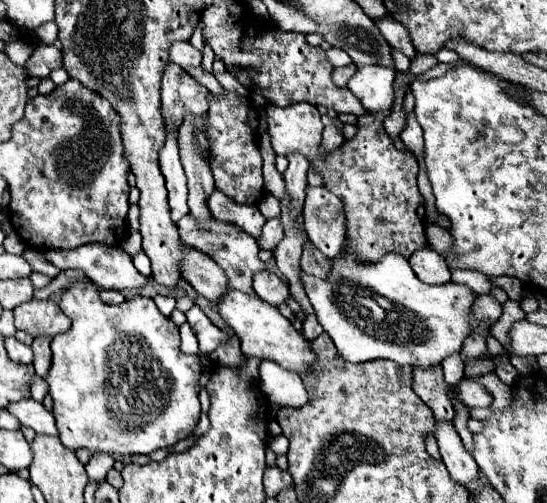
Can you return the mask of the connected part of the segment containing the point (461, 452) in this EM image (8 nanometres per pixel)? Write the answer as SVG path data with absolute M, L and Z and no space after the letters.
M437 420L433 436L439 444L441 460L445 462L451 478L455 482L459 482L461 486L471 482L479 474L479 468L477 468L477 462L473 460L473 456L465 450L453 422L451 420L441 420L441 422Z

